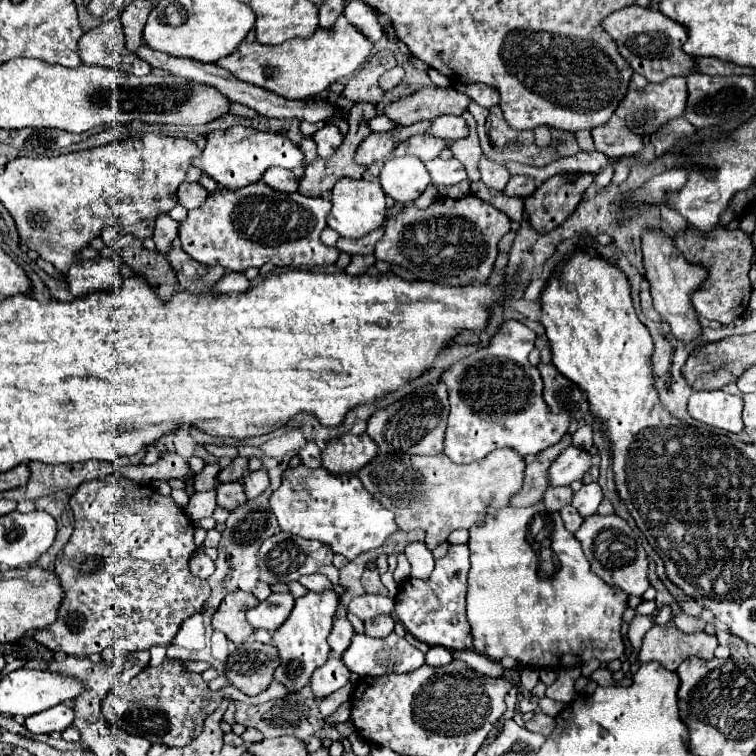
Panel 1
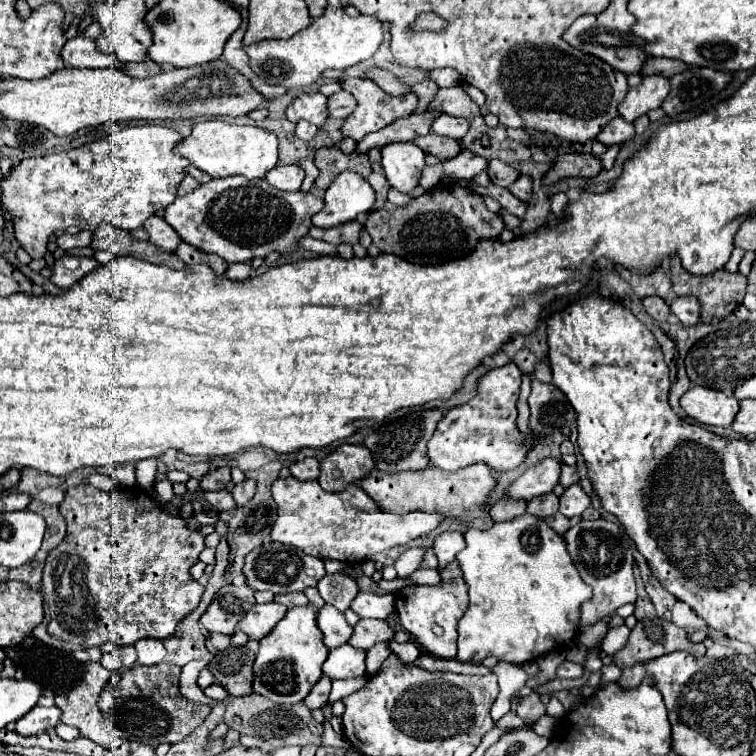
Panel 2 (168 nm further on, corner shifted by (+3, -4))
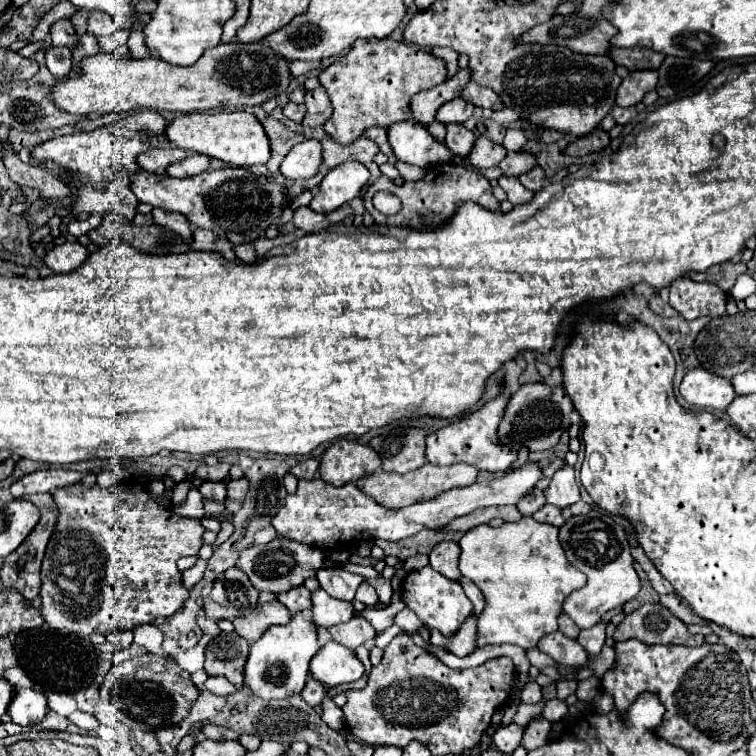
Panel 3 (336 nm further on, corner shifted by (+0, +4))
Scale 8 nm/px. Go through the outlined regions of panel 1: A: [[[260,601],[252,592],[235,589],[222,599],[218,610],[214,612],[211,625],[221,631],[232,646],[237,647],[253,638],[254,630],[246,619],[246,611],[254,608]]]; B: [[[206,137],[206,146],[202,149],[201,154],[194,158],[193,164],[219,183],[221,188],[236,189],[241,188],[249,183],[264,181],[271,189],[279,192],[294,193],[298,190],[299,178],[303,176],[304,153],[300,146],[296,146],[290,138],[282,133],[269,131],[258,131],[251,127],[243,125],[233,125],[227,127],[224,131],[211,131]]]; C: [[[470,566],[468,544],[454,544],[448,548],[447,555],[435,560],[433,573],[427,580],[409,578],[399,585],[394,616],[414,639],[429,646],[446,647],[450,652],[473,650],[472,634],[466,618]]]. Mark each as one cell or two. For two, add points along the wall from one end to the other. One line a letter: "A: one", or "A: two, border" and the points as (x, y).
A: one
B: two, border (302, 167), (289, 169), (272, 165), (261, 175), (261, 179)
C: one

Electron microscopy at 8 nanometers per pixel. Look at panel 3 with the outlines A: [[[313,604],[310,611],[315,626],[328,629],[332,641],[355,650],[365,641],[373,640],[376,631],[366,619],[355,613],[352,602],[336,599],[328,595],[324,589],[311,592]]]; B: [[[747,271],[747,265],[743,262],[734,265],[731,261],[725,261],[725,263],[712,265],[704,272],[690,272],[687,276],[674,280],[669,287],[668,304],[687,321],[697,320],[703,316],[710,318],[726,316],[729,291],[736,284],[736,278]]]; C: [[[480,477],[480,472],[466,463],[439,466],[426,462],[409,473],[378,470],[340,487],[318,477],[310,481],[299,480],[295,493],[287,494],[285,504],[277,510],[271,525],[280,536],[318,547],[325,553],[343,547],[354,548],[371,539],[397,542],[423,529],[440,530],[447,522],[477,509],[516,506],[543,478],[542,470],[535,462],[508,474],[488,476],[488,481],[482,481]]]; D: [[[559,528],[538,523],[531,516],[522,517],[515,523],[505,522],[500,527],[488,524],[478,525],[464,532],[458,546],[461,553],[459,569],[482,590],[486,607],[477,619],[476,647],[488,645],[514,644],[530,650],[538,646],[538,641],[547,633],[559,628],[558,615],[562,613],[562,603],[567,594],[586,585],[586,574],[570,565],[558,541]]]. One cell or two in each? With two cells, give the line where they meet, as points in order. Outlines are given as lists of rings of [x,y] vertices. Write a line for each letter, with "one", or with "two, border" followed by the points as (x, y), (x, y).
A: two, border (356, 613), (350, 620), (332, 624), (327, 628)
B: two, border (686, 276), (693, 280), (717, 284), (728, 294)
C: two, border (480, 478), (465, 486), (450, 488), (432, 498), (396, 509), (376, 503), (353, 483)
D: one

